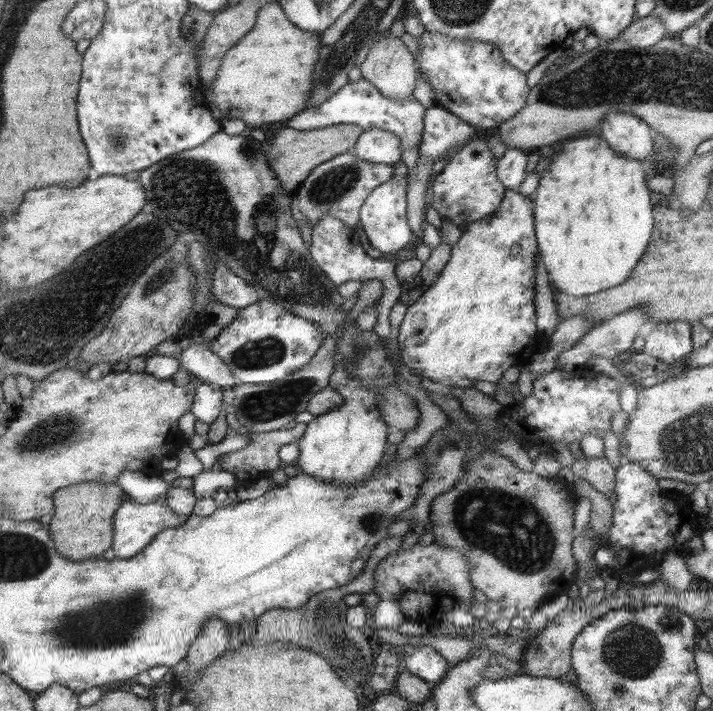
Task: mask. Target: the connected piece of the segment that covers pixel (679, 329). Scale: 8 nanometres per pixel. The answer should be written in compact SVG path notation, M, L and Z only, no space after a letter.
M663 322L644 337L642 353L656 359L661 365L685 362L692 351L692 329L687 322Z

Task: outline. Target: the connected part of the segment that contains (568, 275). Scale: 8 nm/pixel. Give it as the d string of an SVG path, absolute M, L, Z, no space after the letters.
M599 133L591 134L586 138L563 142L560 151L551 157L549 165L540 174L537 191L535 191L535 196L532 197L532 202L537 251L540 254L541 263L543 263L545 271L547 271L547 278L549 278L552 289L555 289L555 291L582 297L623 284L629 278L629 275L632 274L633 267L639 262L641 255L647 250L647 242L651 242L649 240L649 234L652 234L651 226L655 226L655 221L651 218L649 188L645 186L645 172L641 170L641 162L618 155L610 148L608 142L601 138Z

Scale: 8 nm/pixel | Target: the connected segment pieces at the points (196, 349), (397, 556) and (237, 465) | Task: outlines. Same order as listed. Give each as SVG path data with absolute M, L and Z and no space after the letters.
M191 343L189 347L182 350L179 360L181 369L207 385L216 384L224 390L233 388L236 384L227 364L223 364L223 361L211 352L207 345Z
M434 542L428 546L414 544L409 550L397 550L382 559L373 571L373 588L377 595L370 625L374 628L392 628L394 631L403 622L434 625L441 622L444 612L459 606L469 607L473 601L473 586L469 579L470 565L454 549L443 548Z
M301 422L294 423L291 427L285 429L265 431L262 433L249 433L249 441L241 449L218 456L219 469L235 474L235 478L239 478L237 485L263 477L267 472L278 468L280 461L278 450L281 448L281 445L296 441L303 434L305 427L306 424Z

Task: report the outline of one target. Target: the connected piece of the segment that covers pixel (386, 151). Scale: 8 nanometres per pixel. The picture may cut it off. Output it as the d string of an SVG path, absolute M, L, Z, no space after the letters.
M363 130L352 152L359 160L393 166L400 160L400 141L387 130Z

